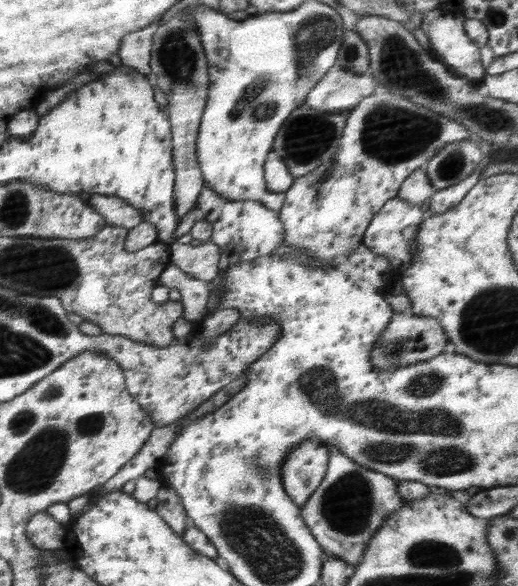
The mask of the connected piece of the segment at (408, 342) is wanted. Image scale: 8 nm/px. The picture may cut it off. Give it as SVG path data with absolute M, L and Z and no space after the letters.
M395 312L395 317L391 319L389 327L379 336L378 343L375 343L371 357L375 369L383 369L383 371L391 373L405 365L433 360L434 357L443 353L443 347L445 347L448 337L445 337L443 326L439 325L439 322L438 318L416 315L405 317L403 312Z

